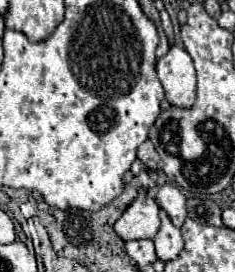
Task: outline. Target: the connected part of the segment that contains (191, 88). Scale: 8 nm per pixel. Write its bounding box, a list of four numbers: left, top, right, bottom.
[158,45,196,107]

